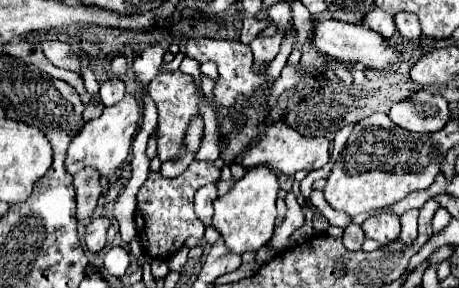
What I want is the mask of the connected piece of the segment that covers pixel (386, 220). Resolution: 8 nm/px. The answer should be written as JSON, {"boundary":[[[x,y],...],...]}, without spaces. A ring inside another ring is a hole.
{"boundary":[[[380,213],[364,221],[362,225],[368,239],[378,241],[380,245],[388,245],[400,235],[400,219],[394,213]]]}

